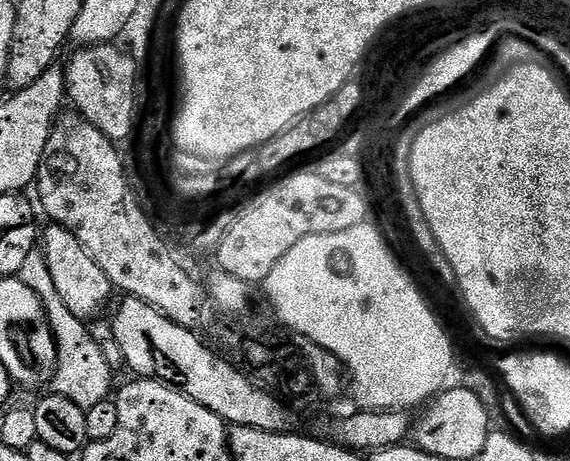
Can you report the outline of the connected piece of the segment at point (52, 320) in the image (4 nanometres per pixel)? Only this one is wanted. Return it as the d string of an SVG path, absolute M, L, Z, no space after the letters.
M34 251L26 255L26 263L22 263L18 276L22 283L26 283L26 287L30 287L30 291L34 291L34 295L38 295L56 340L56 373L51 379L51 388L56 388L53 390L59 396L78 403L78 407L84 410L94 407L94 403L109 400L113 389L108 357L104 354L103 347L92 338L92 333L88 330L91 328L77 319L70 312L70 307L66 307L66 303L62 303L62 295L58 295L58 290L54 288L54 279L50 279L50 267L46 267L43 252Z

